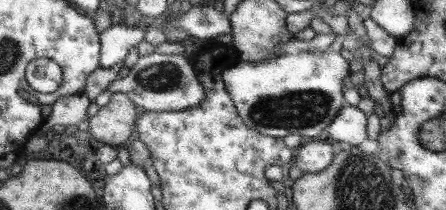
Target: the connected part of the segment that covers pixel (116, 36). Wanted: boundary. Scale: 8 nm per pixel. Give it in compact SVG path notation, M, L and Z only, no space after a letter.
M123 23L110 25L100 34L100 67L111 68L121 60L126 61L144 38L144 26L134 27Z

